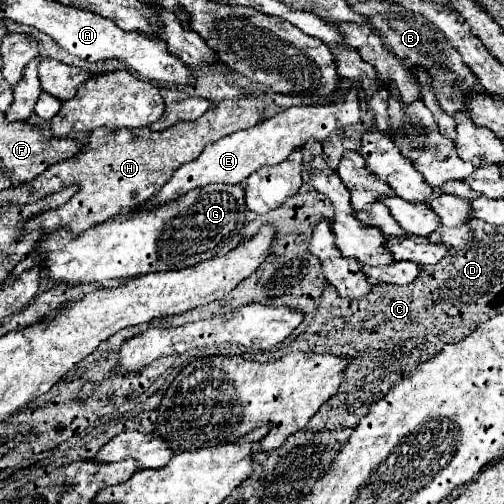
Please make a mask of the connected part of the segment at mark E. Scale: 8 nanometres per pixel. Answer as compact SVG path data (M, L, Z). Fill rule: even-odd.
M356 83L350 87L350 91L344 97L334 99L330 103L290 107L284 113L264 119L262 123L258 123L250 129L236 131L220 141L208 143L208 147L204 147L204 151L200 153L200 157L190 163L184 163L172 175L172 179L146 205L156 207L158 203L168 203L168 201L178 199L180 195L188 193L190 189L204 187L208 183L242 183L248 175L252 175L260 167L282 163L294 149L300 149L306 141L322 141L332 131L336 131L344 125L358 123L358 119L360 119L360 103L358 103Z

